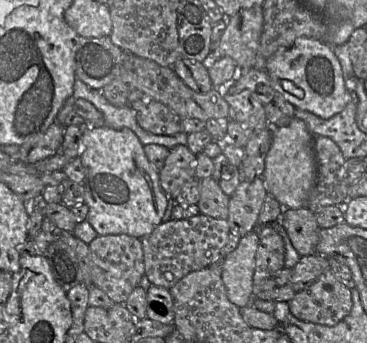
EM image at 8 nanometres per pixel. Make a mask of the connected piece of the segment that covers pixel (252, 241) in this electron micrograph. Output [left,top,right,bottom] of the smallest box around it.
[221,231,259,308]

